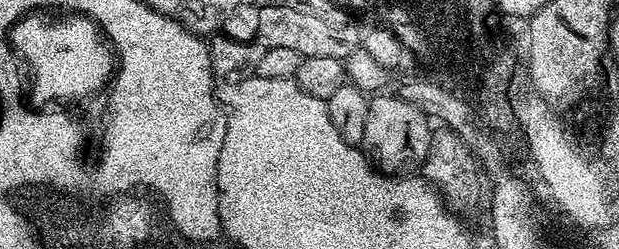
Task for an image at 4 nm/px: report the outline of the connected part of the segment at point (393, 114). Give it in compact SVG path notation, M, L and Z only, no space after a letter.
M375 93L369 99L369 117L365 120L365 137L362 146L366 154L377 164L378 170L384 173L399 173L402 167L415 173L422 168L423 161L431 143L432 124L429 116L417 105L401 101L397 93Z

